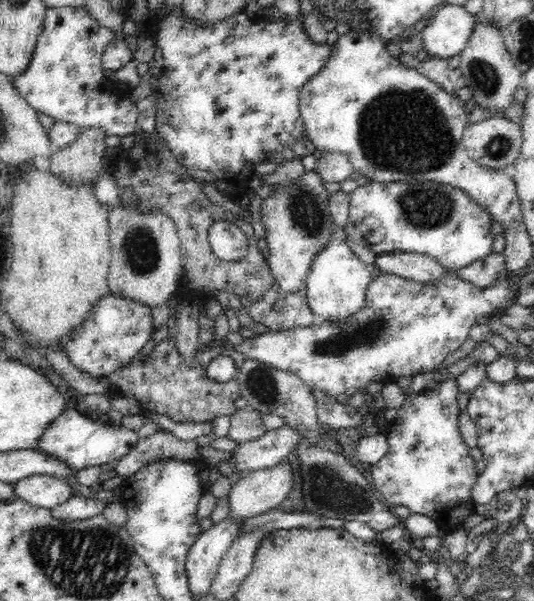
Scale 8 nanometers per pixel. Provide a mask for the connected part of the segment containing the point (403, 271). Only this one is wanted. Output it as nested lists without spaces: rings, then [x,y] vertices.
[[[383,253],[376,255],[375,266],[383,274],[394,274],[422,282],[422,284],[433,284],[443,274],[448,273],[440,266],[433,257],[419,253]]]

